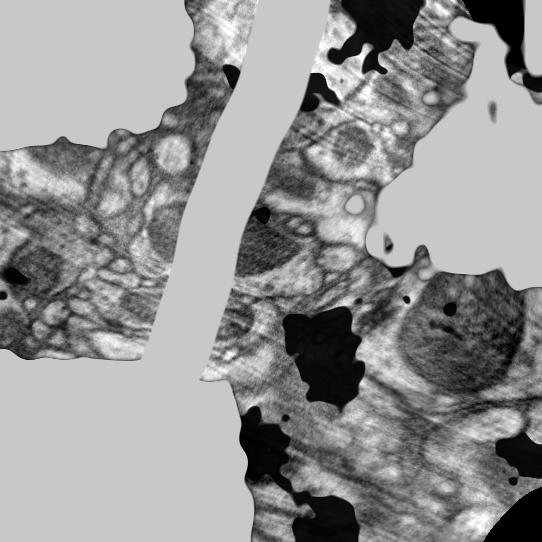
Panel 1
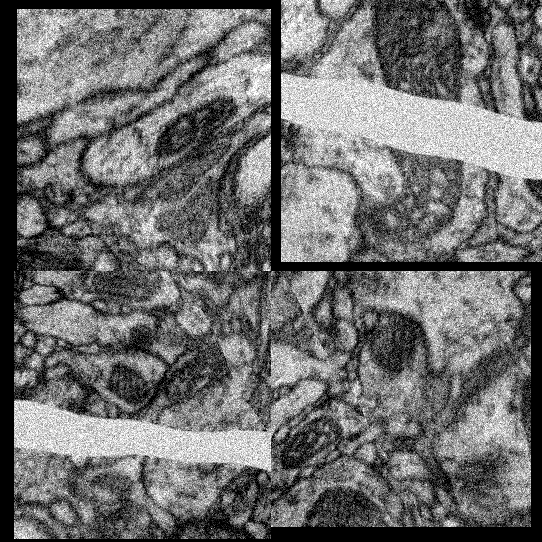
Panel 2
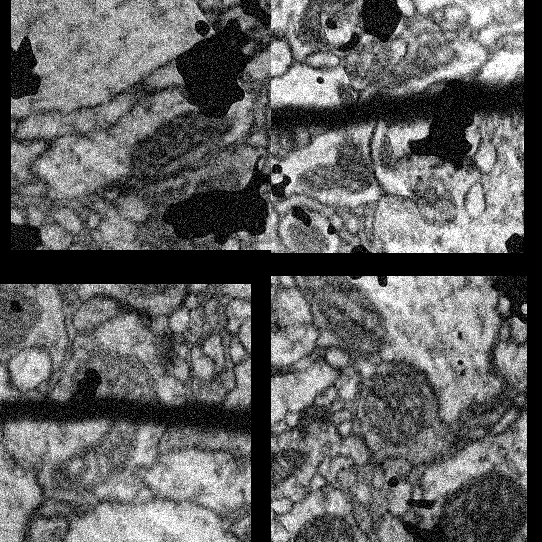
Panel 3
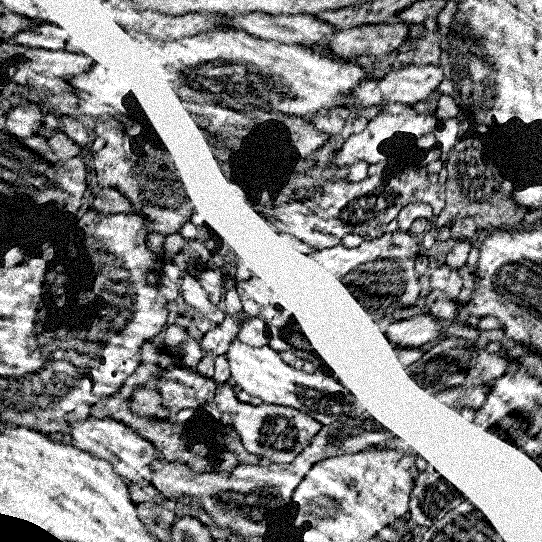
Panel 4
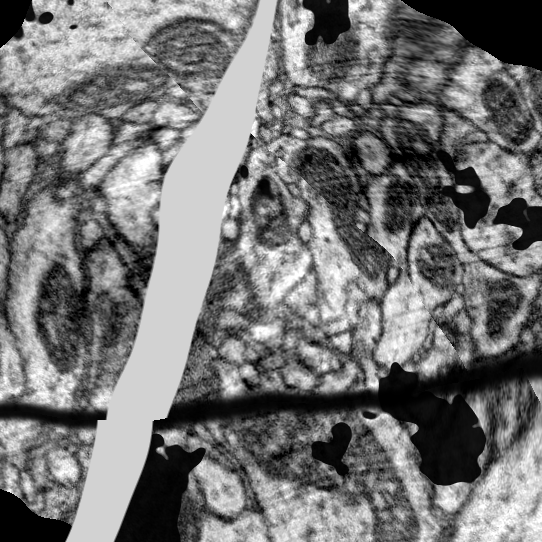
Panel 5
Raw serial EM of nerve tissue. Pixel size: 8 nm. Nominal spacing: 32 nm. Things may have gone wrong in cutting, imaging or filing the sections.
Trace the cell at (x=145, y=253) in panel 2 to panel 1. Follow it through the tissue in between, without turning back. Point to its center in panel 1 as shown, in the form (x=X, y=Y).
(x=380, y=399)

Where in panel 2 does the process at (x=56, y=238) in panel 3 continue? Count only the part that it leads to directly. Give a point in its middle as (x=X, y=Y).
(x=78, y=229)

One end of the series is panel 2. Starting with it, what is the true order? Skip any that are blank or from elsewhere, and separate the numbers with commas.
2, 1, 5, 4, 3

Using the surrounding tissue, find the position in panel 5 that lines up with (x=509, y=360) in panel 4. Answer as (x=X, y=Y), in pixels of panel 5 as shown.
(x=420, y=94)

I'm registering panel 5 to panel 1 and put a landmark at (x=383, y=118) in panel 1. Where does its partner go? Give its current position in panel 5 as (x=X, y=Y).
(x=471, y=296)

